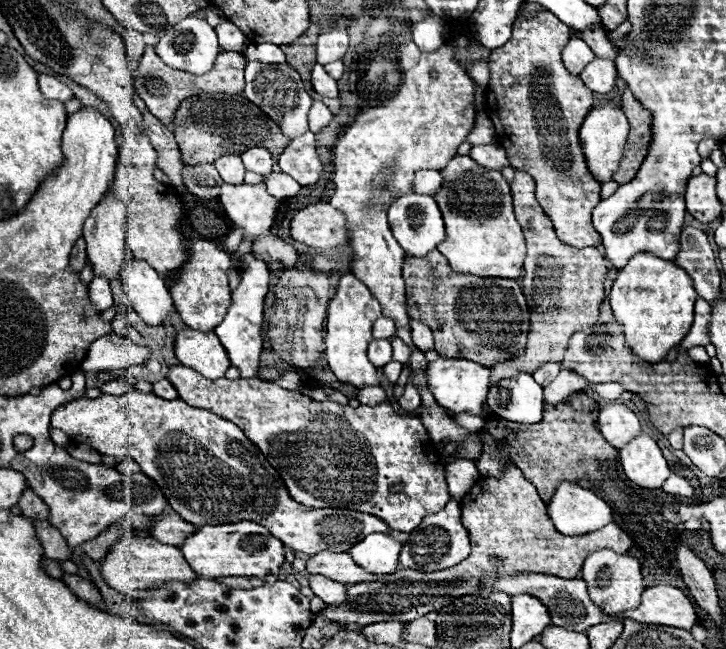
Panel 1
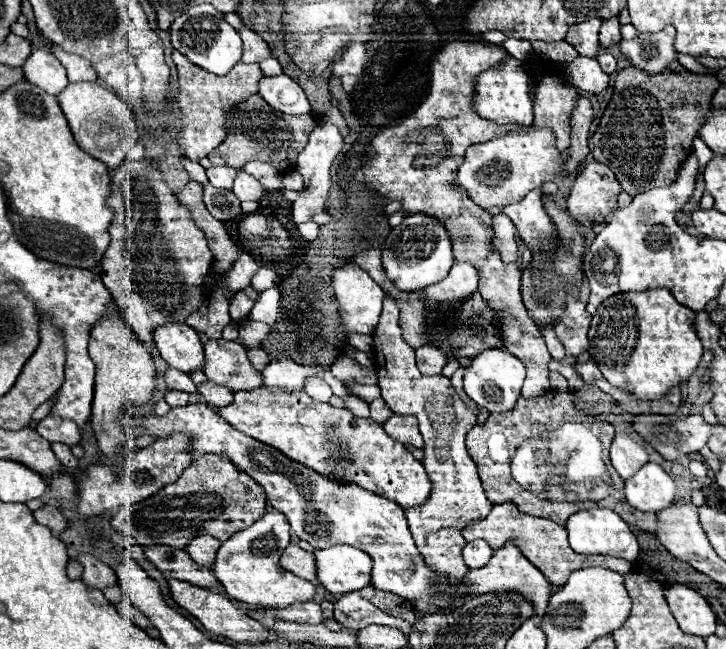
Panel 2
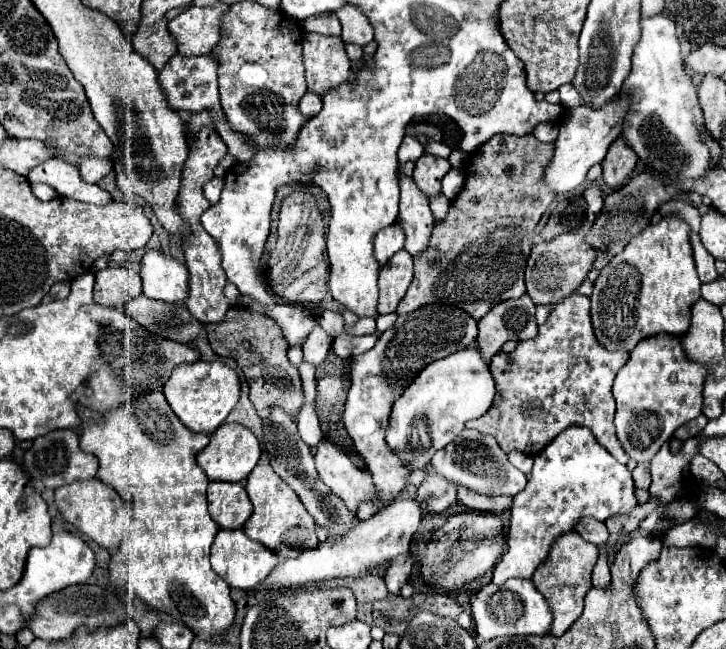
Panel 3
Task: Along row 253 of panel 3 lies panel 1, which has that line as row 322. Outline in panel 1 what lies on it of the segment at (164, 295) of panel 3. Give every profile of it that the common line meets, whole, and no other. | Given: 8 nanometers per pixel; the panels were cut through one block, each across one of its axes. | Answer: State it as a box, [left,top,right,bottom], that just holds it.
[122,250,174,326]

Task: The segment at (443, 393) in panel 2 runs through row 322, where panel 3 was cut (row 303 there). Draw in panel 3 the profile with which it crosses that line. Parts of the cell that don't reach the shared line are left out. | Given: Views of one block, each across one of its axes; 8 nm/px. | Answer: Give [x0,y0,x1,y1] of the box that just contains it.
[378,250,414,314]

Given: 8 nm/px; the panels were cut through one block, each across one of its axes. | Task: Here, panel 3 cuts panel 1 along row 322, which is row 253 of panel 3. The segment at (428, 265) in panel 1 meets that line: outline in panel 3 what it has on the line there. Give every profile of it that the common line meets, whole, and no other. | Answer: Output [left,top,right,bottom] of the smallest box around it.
[398,134,556,320]

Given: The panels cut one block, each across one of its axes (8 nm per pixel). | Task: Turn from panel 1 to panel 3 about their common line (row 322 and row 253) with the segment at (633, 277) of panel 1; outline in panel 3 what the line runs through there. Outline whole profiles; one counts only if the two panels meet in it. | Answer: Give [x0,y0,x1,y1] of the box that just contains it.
[590,216,702,352]

